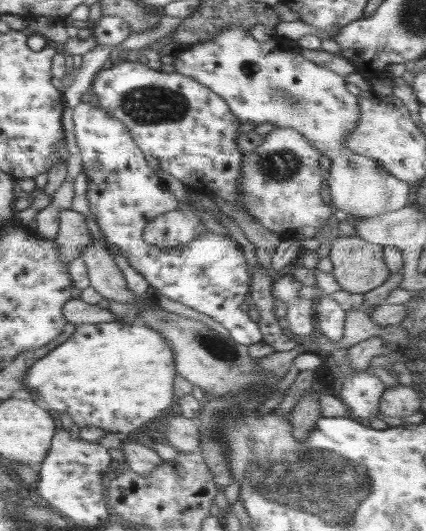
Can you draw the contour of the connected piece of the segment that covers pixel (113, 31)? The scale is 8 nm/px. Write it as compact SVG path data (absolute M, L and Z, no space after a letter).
M106 16L93 27L92 34L96 46L82 55L82 65L78 69L73 82L62 94L65 106L74 109L81 104L82 95L90 92L96 75L115 60L115 52L120 43L131 34L130 26L120 16Z

